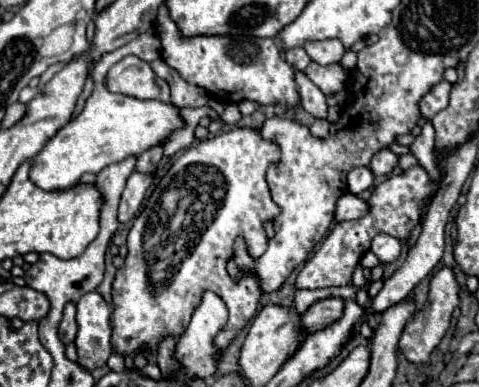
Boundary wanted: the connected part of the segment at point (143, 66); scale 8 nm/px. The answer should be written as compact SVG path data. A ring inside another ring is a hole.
M124 56L108 70L106 88L110 92L120 92L142 100L160 100L164 104L170 102L168 84L152 72L148 62L136 56Z

